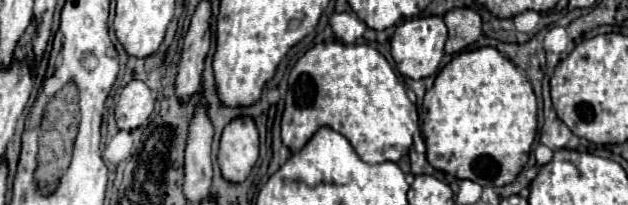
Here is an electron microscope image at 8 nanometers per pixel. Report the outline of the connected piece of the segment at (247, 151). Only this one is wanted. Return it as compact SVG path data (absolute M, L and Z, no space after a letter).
M238 117L224 127L218 151L222 177L242 183L258 161L258 129L250 117Z

